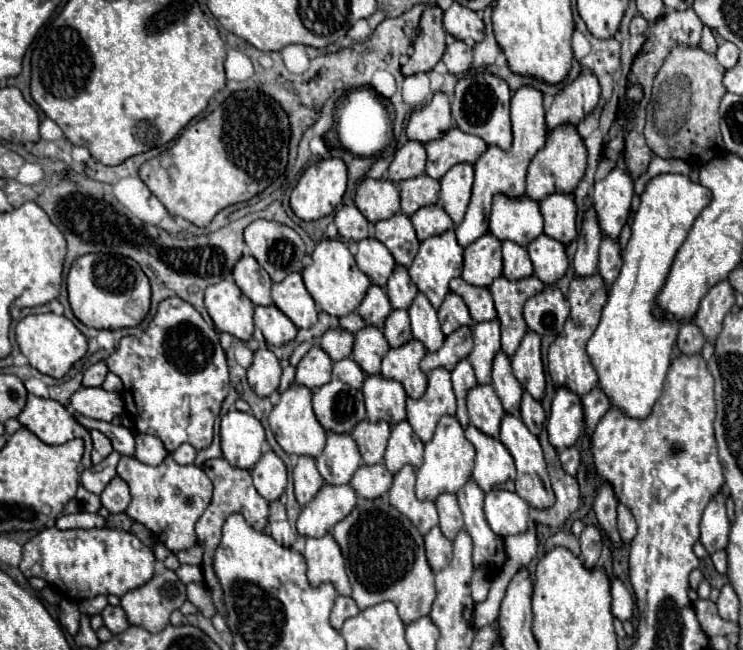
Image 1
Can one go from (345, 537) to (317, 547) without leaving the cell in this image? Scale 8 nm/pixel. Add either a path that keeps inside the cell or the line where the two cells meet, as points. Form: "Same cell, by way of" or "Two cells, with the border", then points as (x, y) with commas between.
Two cells, with the border (332, 533), (345, 561), (345, 570), (352, 588), (351, 597)

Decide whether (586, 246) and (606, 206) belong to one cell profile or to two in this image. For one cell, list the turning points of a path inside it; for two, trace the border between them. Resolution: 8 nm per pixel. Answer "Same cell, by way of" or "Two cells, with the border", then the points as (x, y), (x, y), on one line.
Two cells, with the border (590, 205), (594, 209), (596, 209), (597, 214), (600, 216), (600, 225), (601, 230), (603, 230), (604, 232), (604, 236)

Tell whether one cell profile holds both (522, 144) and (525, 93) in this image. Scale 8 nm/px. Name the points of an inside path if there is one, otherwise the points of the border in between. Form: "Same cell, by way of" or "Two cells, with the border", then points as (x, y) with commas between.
Same cell, by way of (527, 119)

